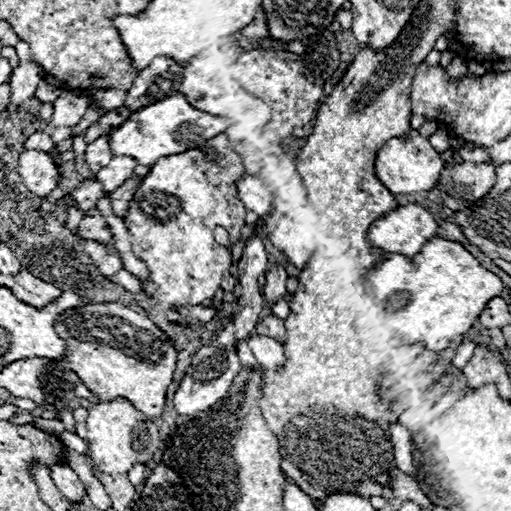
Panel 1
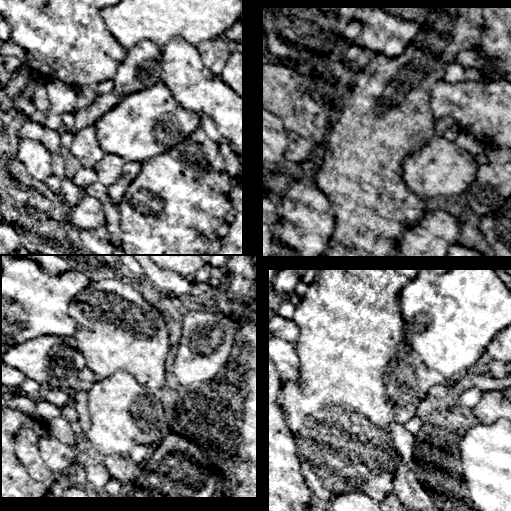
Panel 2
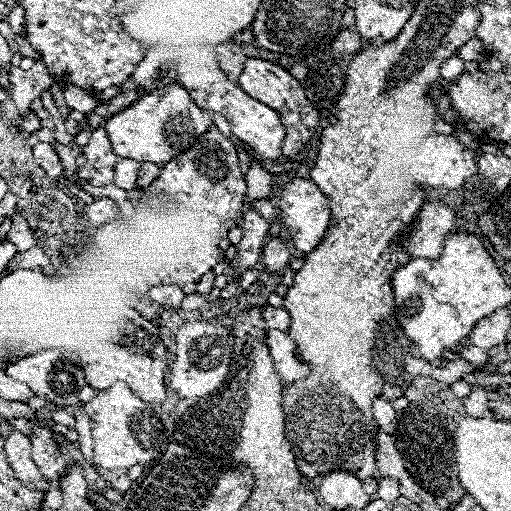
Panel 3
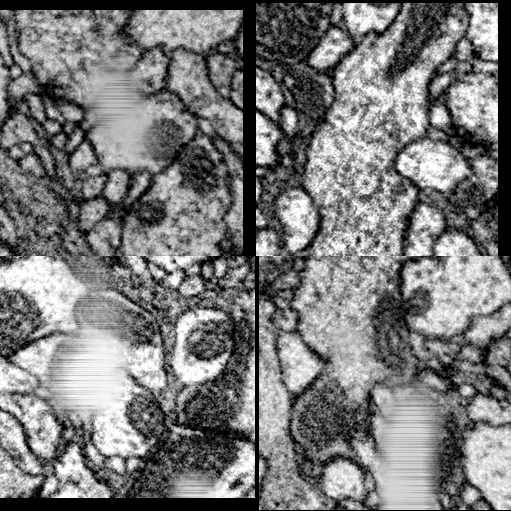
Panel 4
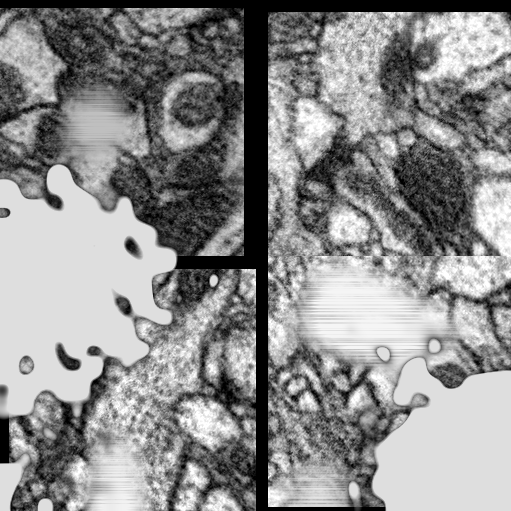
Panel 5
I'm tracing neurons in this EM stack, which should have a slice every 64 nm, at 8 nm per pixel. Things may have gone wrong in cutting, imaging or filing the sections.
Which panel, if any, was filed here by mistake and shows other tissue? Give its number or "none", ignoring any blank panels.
none

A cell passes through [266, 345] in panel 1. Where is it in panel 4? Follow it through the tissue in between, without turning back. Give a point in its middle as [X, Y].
[301, 366]

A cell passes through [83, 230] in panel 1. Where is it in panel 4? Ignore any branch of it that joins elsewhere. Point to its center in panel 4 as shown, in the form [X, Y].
[93, 211]

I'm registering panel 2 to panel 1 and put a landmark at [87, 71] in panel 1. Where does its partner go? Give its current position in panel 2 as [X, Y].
[70, 60]

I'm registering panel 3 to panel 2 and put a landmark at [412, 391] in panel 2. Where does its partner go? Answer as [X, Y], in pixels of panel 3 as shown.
[399, 377]

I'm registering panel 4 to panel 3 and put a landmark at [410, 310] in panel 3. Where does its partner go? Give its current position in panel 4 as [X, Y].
[413, 308]

